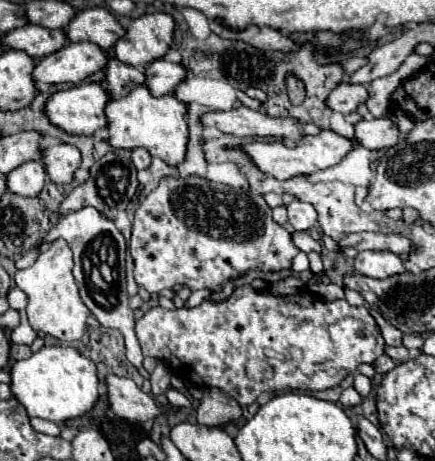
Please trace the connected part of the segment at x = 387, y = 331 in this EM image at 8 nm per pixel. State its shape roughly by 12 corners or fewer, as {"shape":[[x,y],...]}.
{"shape":[[370,309],[386,345],[398,347],[402,333],[386,323],[376,309]]}

